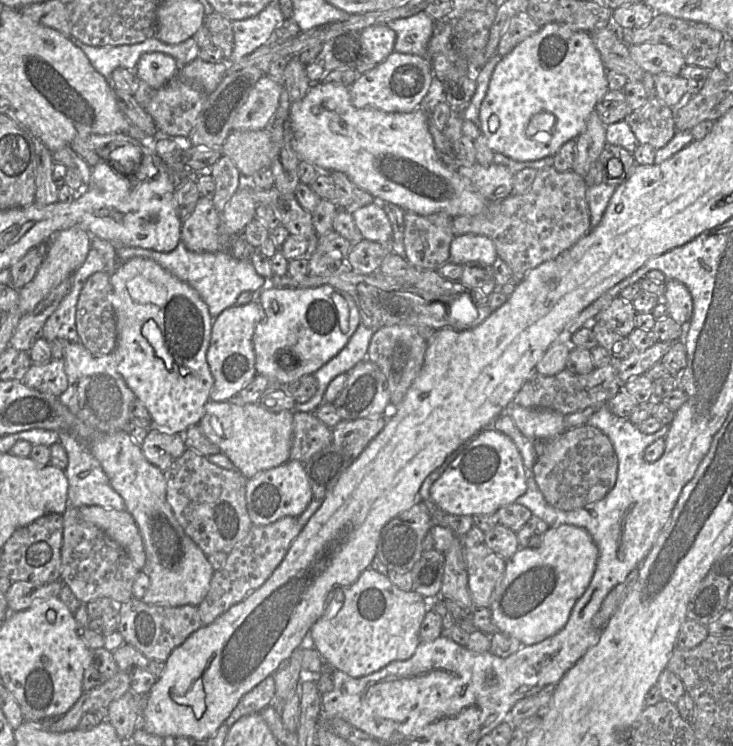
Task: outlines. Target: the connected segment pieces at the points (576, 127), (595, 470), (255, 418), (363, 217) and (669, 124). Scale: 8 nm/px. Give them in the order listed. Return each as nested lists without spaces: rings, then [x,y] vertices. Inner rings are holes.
[[[560,23],[542,26],[537,33],[527,37],[503,56],[492,73],[479,111],[480,130],[487,138],[488,146],[494,153],[501,153],[521,162],[554,156],[563,144],[576,139],[584,131],[590,114],[609,90],[606,73],[607,69],[590,33]],[[540,112],[550,112],[556,118],[551,138],[547,142],[535,141],[526,135],[530,119]],[[491,115],[496,115],[499,119],[499,127],[495,132],[490,132],[488,127]]]
[[[593,426],[565,430],[555,439],[539,446],[539,457],[532,475],[545,500],[554,508],[572,511],[603,499],[615,486],[618,458],[610,439]]]
[[[237,396],[229,401],[214,402],[209,400],[205,405],[205,414],[198,425],[205,436],[216,444],[220,453],[226,455],[245,478],[250,479],[262,470],[279,466],[289,460],[293,435],[294,411],[282,410],[272,412],[258,403],[241,403]]]
[[[377,203],[358,208],[352,212],[362,238],[390,245],[392,225],[386,212]]]
[[[657,96],[625,118],[639,144],[650,144],[656,150],[664,147],[677,133],[675,110]]]

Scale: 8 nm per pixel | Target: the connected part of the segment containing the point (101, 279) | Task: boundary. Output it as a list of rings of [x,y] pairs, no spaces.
[[[92,274],[81,289],[76,306],[76,329],[80,343],[94,356],[103,356],[114,351],[117,344],[117,323],[115,311],[108,299],[110,274]]]

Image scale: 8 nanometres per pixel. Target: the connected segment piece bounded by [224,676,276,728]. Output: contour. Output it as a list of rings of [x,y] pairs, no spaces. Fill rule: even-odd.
[[[273,676],[267,677],[253,690],[244,695],[230,716],[224,722],[229,728],[246,715],[260,713],[271,706],[275,698],[275,681]]]

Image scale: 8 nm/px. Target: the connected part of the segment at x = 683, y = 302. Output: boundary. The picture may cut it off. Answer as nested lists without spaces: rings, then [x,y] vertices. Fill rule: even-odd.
[[[676,280],[665,281],[665,292],[662,301],[668,307],[669,316],[686,326],[693,313],[693,300],[687,287]]]

